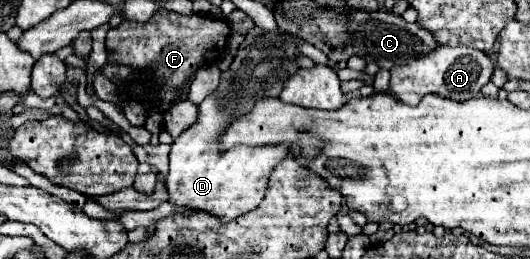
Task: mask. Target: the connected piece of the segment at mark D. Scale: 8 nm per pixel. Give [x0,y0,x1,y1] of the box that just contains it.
[166,27,300,221]

